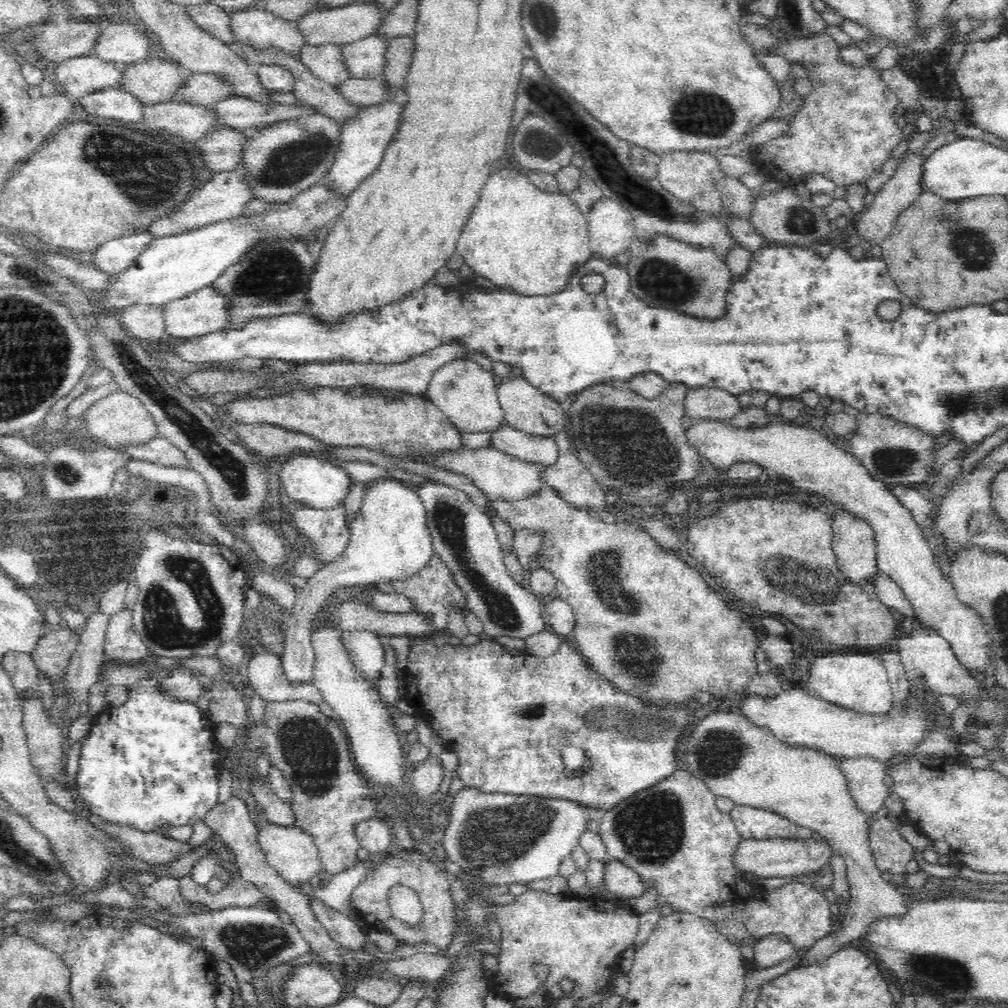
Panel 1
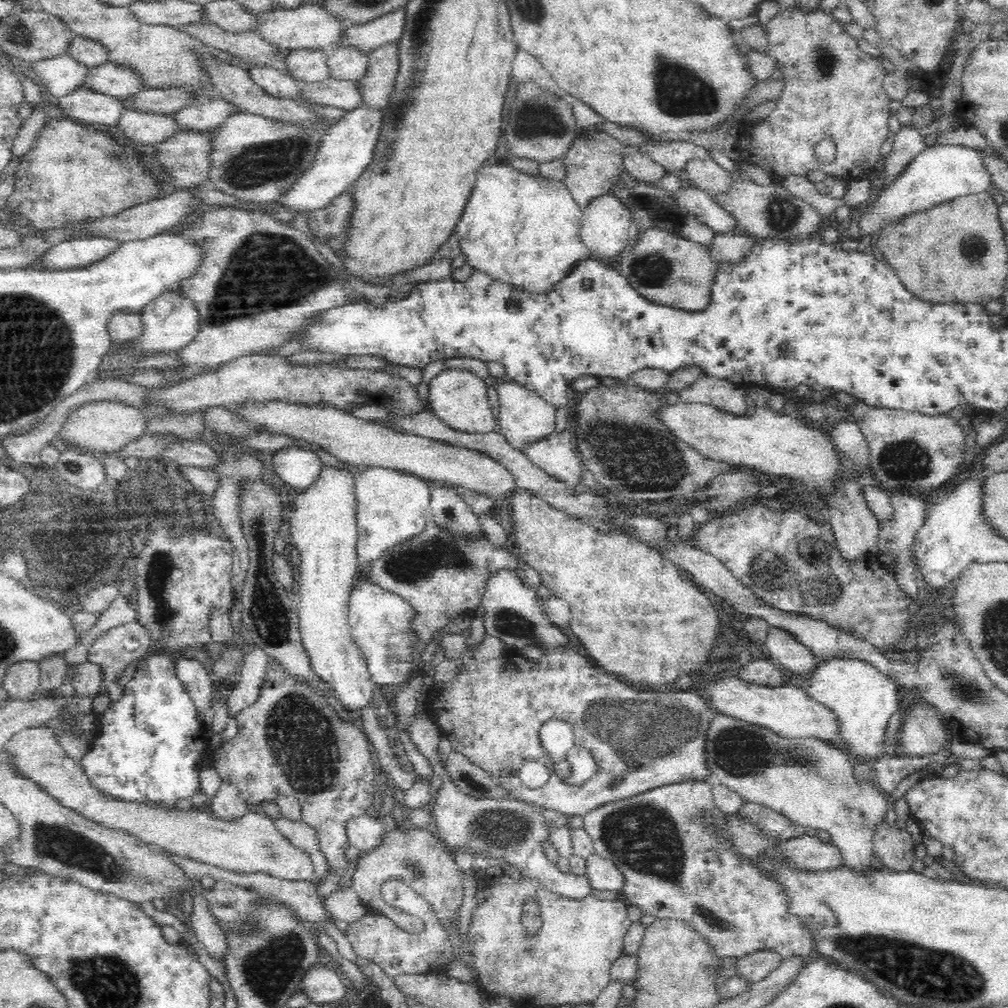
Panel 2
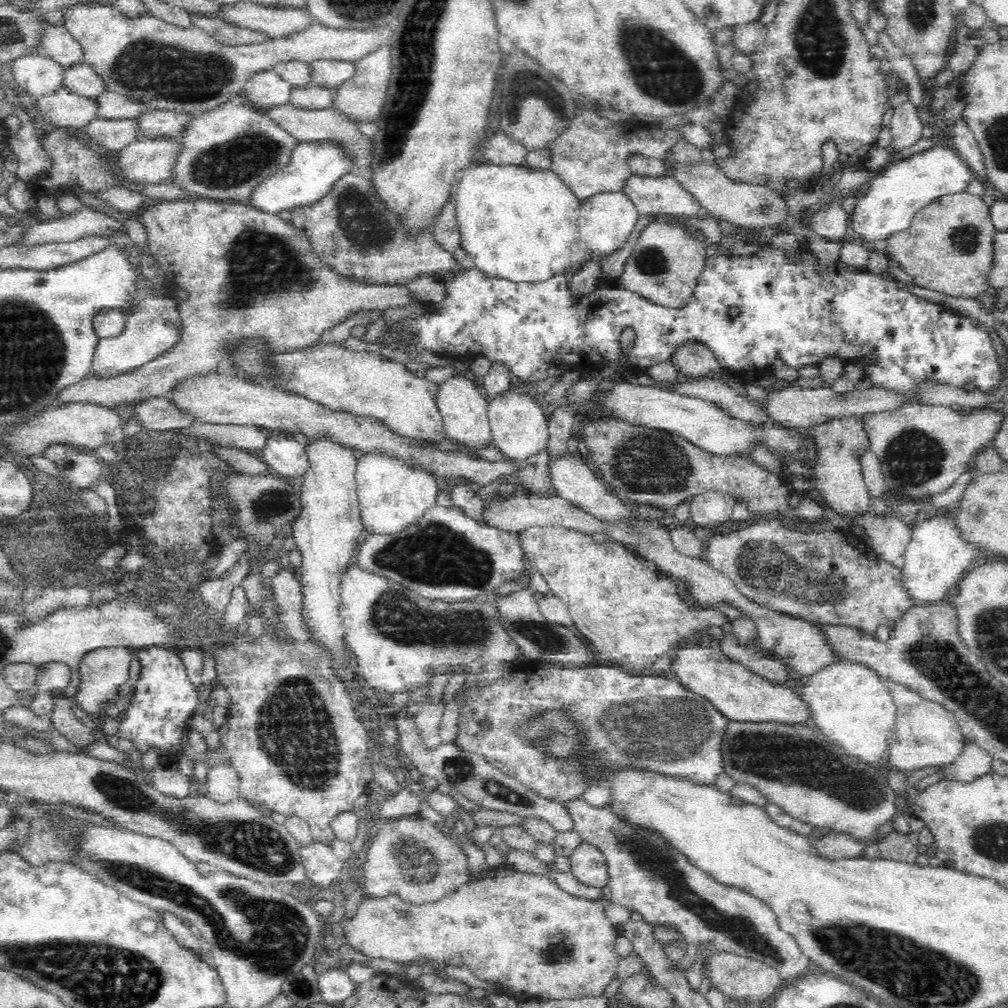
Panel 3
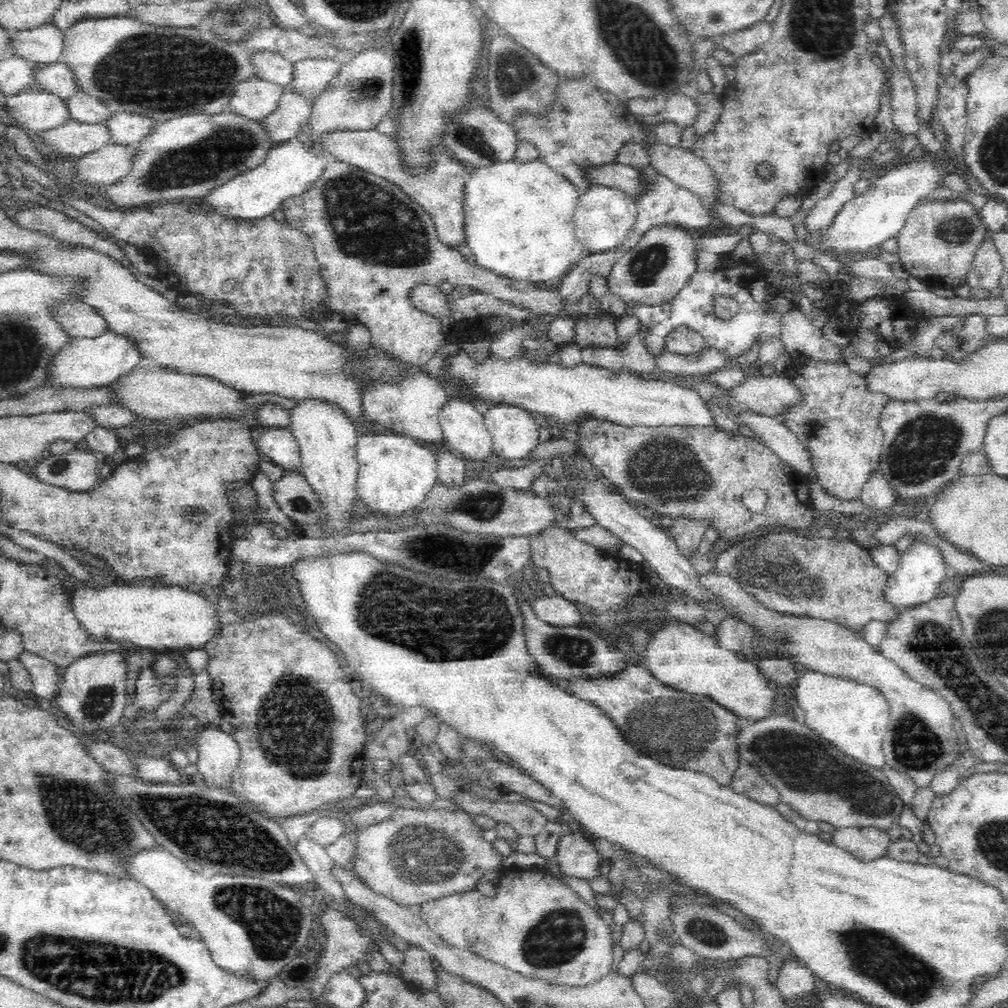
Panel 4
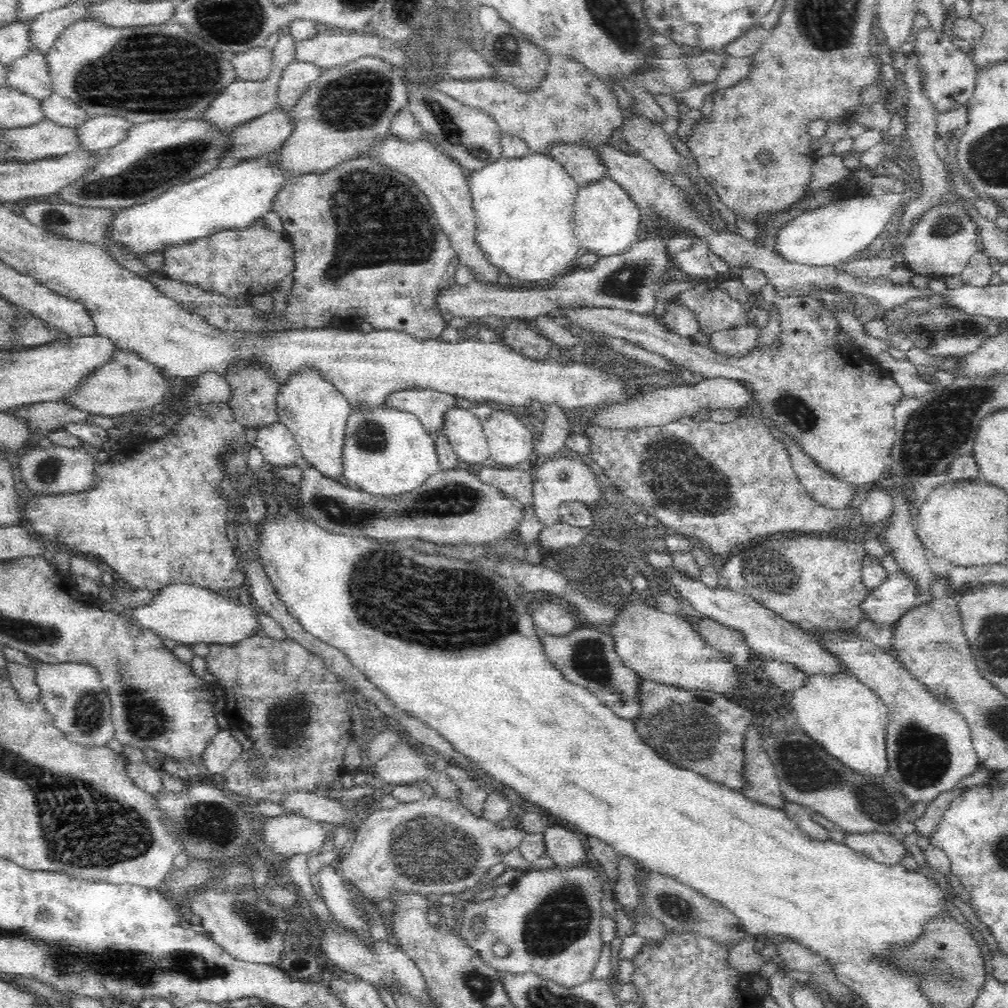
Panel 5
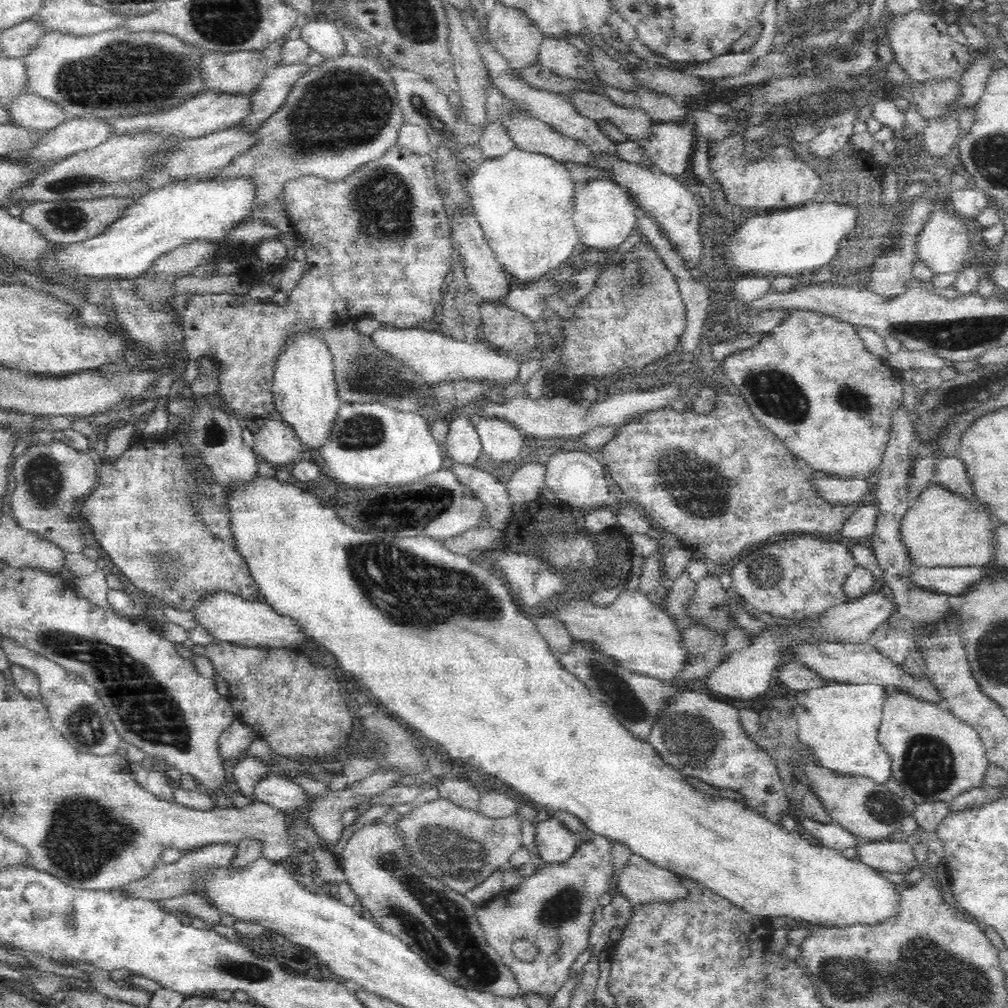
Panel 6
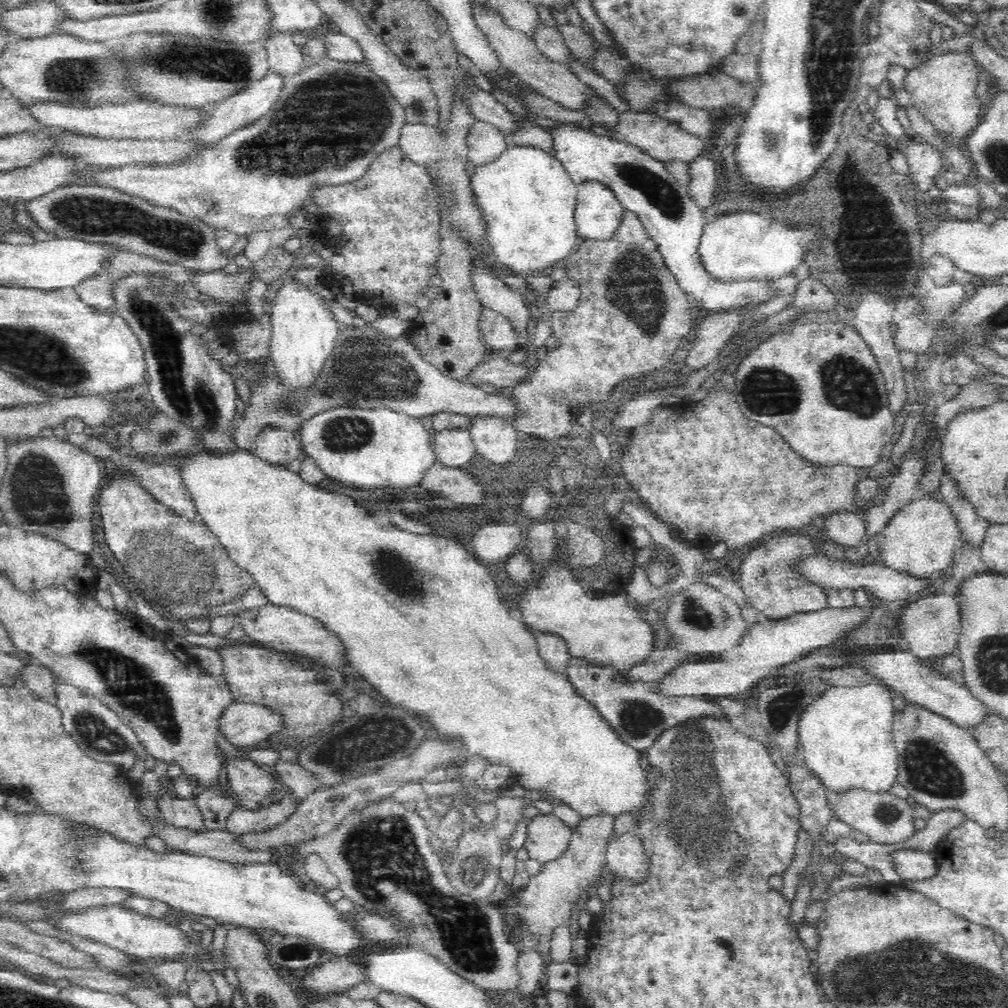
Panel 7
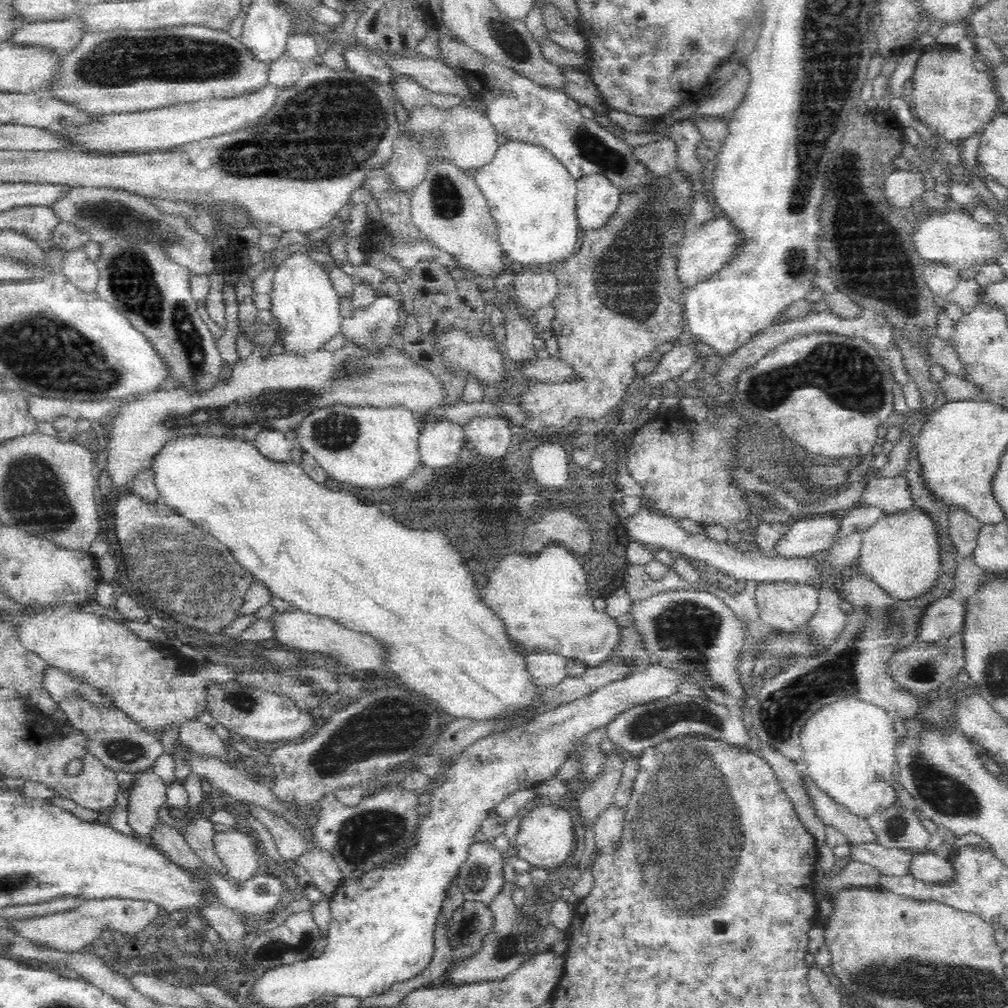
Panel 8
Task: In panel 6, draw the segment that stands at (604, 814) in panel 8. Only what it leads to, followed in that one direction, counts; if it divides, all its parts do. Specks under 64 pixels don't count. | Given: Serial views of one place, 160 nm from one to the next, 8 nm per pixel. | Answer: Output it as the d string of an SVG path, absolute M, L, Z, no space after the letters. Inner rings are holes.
M636 853L629 854L614 881L613 889L632 903L670 901L686 896L674 872Z

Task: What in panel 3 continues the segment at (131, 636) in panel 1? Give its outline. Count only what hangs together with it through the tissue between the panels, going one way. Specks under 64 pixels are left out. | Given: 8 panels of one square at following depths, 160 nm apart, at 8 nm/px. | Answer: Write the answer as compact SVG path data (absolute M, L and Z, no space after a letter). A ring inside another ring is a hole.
M125 647L117 648L102 648L88 652L82 660L80 660L80 684L76 688L76 696L74 700L77 707L86 712L94 720L99 720L102 717L109 718L108 704L112 700L120 698L118 689L130 676L130 661L133 659L130 650Z

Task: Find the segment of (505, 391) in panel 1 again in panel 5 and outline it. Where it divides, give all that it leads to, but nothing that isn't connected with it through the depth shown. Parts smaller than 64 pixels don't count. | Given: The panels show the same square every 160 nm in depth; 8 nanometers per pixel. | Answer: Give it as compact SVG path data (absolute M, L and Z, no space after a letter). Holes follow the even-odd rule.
M494 410L481 422L481 428L486 435L491 460L511 467L533 458L530 425L521 417L510 411Z

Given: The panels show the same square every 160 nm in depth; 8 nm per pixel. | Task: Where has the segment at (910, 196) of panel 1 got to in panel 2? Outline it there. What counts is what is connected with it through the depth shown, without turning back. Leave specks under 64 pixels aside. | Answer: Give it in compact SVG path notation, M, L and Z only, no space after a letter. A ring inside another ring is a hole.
M904 124L892 142L892 151L887 156L885 176L880 183L886 184L898 177L903 169L924 149L927 148L925 137L912 124Z

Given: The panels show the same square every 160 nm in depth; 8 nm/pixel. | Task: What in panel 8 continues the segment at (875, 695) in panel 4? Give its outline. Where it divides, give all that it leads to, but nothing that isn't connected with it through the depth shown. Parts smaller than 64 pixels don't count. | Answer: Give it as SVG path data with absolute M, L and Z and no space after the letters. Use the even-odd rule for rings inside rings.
M852 697L820 708L801 729L800 751L807 766L807 776L834 802L846 807L858 819L868 821L876 812L890 808L898 800L898 794L891 785L895 780L894 768L897 767L897 739L893 721L893 715L887 710Z

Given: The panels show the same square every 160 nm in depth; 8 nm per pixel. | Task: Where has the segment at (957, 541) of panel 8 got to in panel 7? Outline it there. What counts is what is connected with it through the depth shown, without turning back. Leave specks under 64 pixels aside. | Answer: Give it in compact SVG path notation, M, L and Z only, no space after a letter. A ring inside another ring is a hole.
M949 476L940 480L940 494L942 501L950 507L954 515L961 540L970 548L980 548L986 529L991 523L976 514L975 508Z

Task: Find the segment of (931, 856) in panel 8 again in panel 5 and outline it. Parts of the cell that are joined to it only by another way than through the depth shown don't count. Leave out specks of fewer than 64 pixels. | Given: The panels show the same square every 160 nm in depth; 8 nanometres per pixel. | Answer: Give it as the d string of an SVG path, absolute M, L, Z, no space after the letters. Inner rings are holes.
M870 832L868 835L846 833L843 842L852 850L886 866L900 864L909 854L898 837L881 832Z

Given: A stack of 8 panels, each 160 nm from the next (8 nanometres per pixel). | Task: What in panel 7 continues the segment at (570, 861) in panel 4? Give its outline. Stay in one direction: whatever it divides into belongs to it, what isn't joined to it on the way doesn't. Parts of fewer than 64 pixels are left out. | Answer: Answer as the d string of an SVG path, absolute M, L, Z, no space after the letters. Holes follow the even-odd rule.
M554 813L533 816L527 824L524 843L528 858L541 863L556 860L566 852L572 831Z

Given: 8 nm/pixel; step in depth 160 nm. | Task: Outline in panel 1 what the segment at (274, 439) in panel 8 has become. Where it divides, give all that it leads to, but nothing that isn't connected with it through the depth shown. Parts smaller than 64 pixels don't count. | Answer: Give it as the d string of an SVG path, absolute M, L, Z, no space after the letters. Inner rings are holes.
M294 453L288 457L288 460L281 464L278 476L281 480L280 486L285 488L290 498L300 500L302 504L314 508L332 508L338 505L339 501L343 503L350 491L350 484L354 482L347 472L334 466L328 458L302 453Z

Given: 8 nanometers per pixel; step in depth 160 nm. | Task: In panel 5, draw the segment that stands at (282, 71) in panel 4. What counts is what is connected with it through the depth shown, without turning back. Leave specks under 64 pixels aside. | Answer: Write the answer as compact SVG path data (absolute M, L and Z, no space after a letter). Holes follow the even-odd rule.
M265 46L230 56L234 81L257 82L264 80L271 69L271 50Z

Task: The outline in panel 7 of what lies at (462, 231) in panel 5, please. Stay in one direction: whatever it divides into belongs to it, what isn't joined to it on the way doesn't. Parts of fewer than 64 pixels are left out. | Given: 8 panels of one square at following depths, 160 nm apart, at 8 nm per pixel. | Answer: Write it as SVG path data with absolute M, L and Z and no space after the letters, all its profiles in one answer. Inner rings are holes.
M474 262L472 282L482 304L505 316L516 335L517 344L520 347L528 346L531 341L528 338L528 320L533 314L527 305L527 298L510 289L506 282L482 263Z

